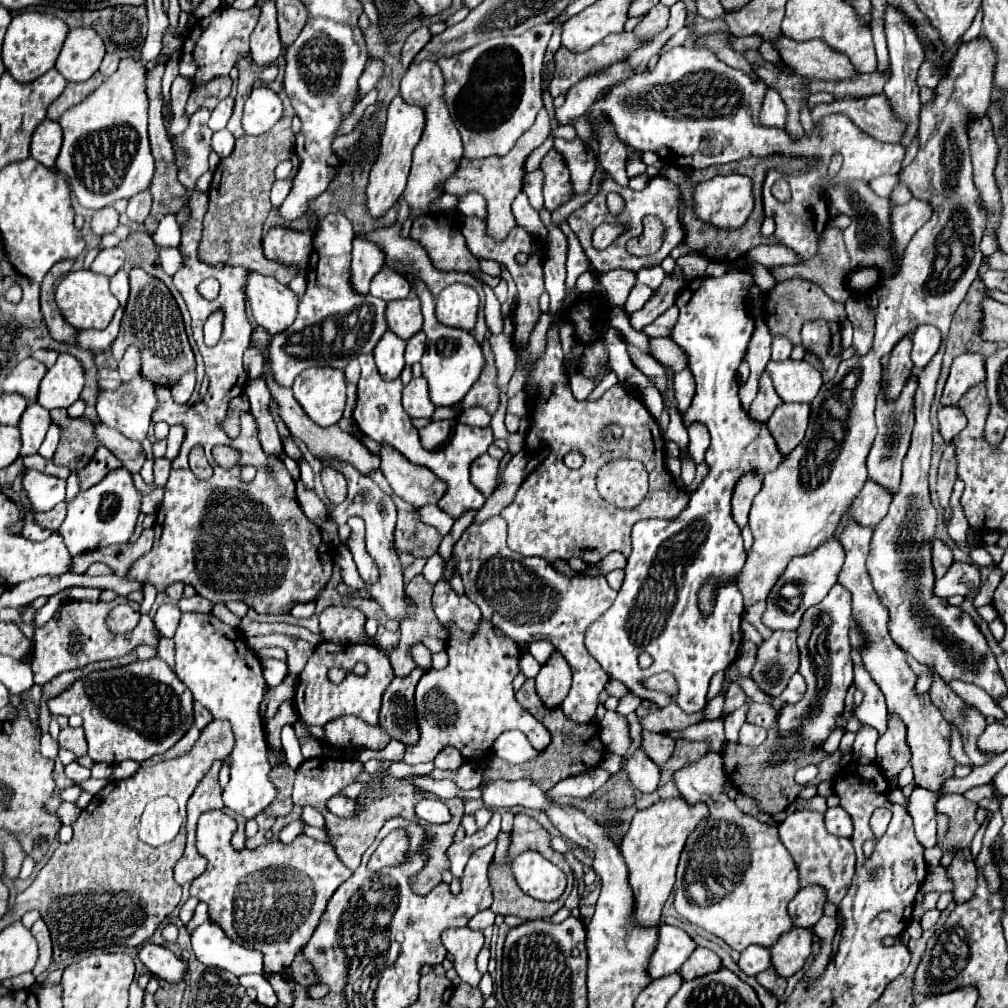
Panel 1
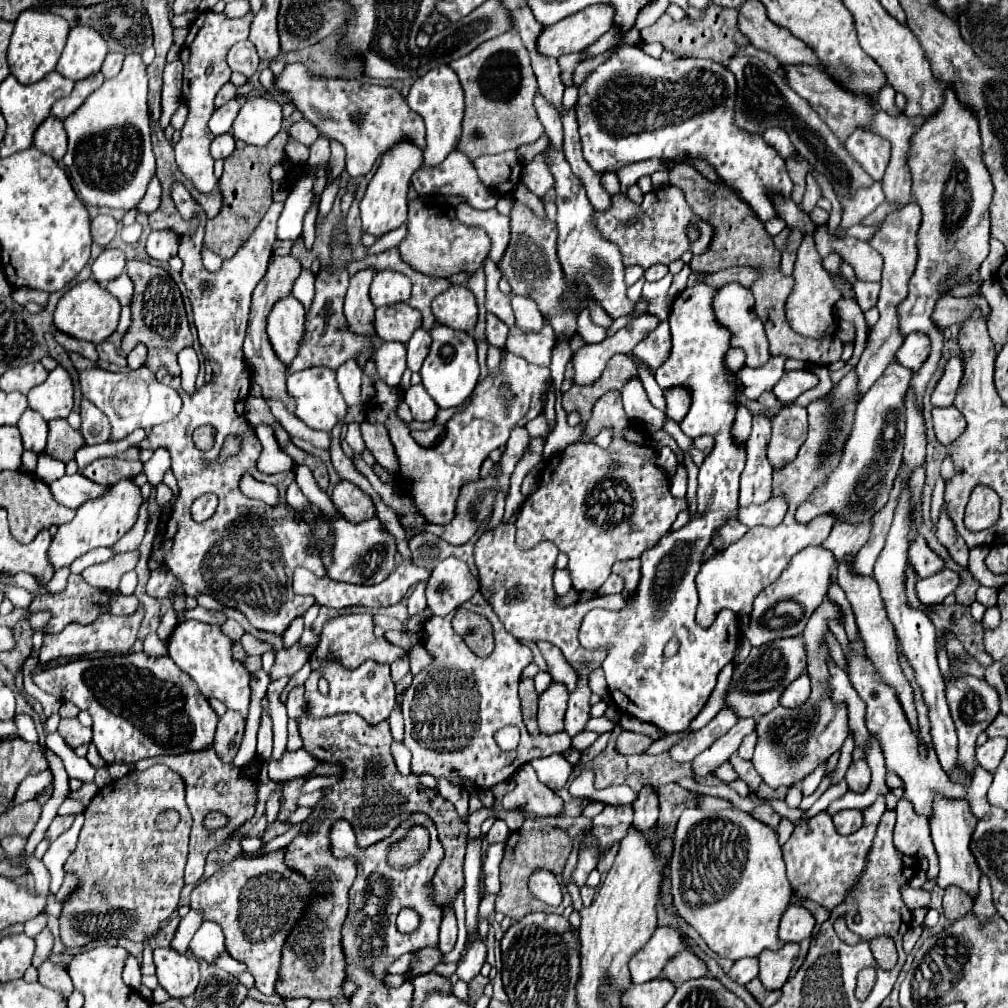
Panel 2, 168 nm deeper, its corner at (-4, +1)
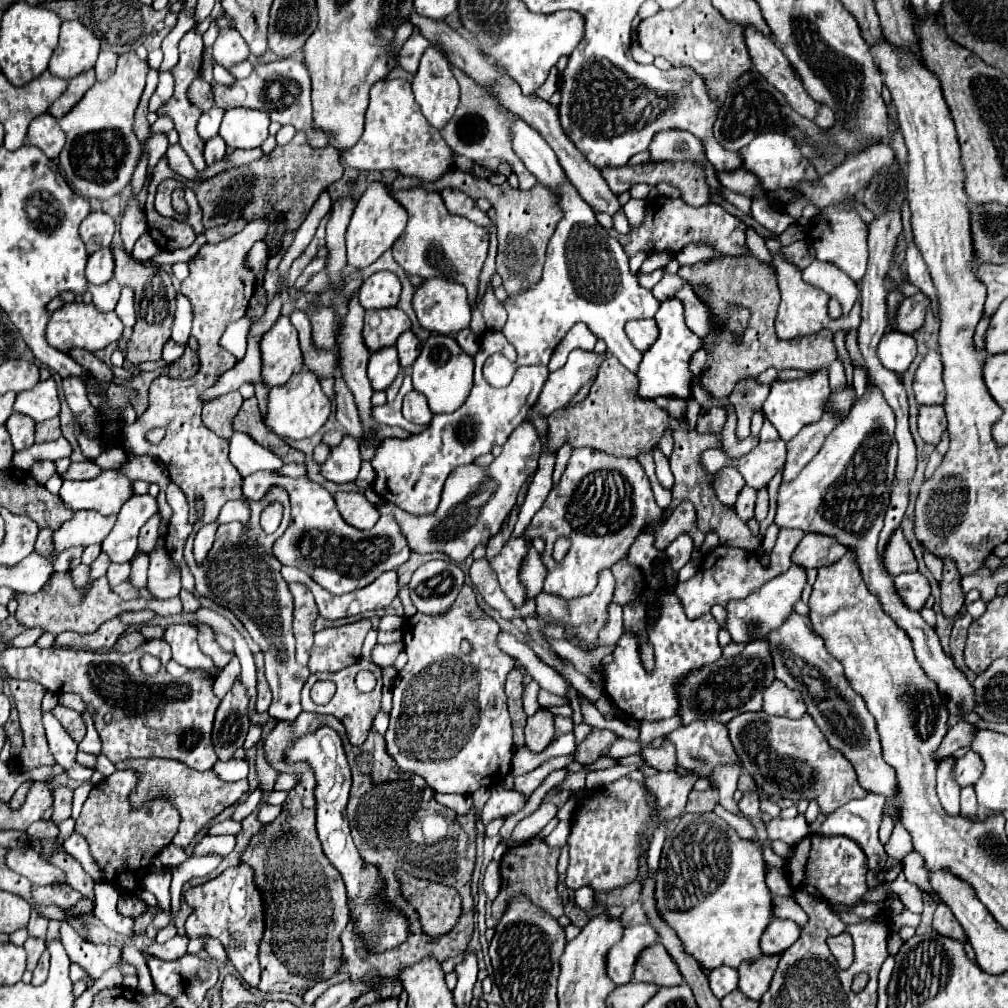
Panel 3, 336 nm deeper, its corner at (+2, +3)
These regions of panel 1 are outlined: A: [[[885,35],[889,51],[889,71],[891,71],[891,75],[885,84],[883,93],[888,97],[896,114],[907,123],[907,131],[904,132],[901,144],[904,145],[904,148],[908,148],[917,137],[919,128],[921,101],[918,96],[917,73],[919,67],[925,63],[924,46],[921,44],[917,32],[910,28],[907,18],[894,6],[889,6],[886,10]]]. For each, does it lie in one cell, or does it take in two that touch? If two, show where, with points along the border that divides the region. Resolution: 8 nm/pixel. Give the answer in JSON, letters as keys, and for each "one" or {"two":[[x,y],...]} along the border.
{"A":"one"}

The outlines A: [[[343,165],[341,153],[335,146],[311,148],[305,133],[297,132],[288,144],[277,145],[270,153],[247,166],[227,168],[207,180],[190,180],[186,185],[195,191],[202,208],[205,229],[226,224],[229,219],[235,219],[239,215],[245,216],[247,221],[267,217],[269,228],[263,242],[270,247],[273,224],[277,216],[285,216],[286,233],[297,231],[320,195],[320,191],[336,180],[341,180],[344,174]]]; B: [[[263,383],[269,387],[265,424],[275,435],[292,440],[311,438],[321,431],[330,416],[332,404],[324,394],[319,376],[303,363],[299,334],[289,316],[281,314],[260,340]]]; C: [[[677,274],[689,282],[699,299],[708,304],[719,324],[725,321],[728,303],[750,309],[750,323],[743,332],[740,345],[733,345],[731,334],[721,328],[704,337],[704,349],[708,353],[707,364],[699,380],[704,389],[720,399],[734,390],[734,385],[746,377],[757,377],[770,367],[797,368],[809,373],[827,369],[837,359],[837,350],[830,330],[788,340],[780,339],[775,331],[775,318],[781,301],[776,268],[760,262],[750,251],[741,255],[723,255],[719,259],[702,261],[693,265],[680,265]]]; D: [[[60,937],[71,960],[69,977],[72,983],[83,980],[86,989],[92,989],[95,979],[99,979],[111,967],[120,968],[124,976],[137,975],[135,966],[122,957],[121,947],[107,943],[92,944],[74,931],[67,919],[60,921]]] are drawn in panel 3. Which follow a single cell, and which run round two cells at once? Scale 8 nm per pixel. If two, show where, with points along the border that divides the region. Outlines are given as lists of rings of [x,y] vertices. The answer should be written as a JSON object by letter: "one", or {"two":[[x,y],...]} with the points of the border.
{"A":"one","B":{"two":[[304,366],[284,383],[269,389]]},"C":"one","D":{"two":[[71,963],[77,963],[94,979]]}}

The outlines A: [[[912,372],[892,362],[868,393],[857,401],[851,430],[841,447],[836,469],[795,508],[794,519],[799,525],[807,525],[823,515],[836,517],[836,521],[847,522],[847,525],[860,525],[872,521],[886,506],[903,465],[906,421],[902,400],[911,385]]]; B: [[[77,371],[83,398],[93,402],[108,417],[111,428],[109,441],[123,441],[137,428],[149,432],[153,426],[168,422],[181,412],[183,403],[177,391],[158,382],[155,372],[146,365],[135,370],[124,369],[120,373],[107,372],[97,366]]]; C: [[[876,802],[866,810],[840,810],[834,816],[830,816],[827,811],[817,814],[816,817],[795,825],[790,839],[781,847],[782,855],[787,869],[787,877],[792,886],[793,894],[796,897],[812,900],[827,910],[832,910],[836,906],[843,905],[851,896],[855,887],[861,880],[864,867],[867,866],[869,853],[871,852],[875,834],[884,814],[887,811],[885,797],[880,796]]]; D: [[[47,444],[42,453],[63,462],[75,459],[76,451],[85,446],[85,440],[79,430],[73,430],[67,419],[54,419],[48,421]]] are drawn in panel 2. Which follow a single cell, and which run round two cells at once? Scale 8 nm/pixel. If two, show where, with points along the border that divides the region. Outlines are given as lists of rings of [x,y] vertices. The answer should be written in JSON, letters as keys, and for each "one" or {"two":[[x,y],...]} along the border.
{"A":"one","B":"one","C":{"two":[[863,811],[863,824],[849,834],[838,832],[834,828],[831,816]]},"D":"one"}

